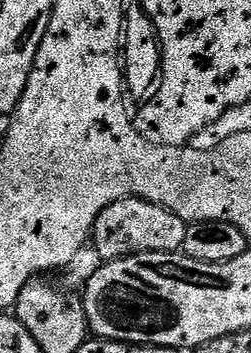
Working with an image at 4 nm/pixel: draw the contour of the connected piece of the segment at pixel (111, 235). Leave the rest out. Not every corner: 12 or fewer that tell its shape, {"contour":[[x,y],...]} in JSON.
{"contour":[[144,199],[97,217],[100,260],[178,252],[188,224]]}

